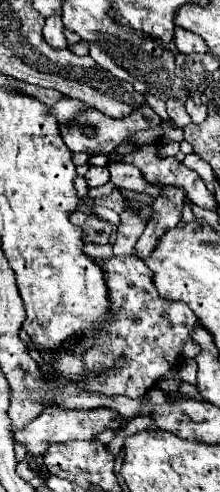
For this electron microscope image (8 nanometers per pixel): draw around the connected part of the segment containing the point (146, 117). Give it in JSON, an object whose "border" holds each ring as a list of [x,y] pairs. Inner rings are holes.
{"border":[[[64,98],[62,102],[56,102],[50,112],[56,114],[56,118],[72,118],[74,126],[72,128],[66,128],[66,124],[62,122],[62,140],[66,142],[66,146],[72,150],[72,152],[86,152],[86,154],[110,154],[116,146],[120,144],[130,144],[130,136],[136,134],[138,130],[146,130],[150,126],[158,126],[160,124],[160,118],[156,116],[156,112],[144,104],[142,108],[134,110],[130,116],[126,118],[120,118],[120,120],[114,120],[110,116],[104,116],[102,112],[98,112],[96,108],[86,108],[84,112],[80,112],[82,106],[78,100],[74,98]],[[78,124],[84,124],[84,128],[94,128],[94,136],[86,136],[84,130],[78,130]]]}

